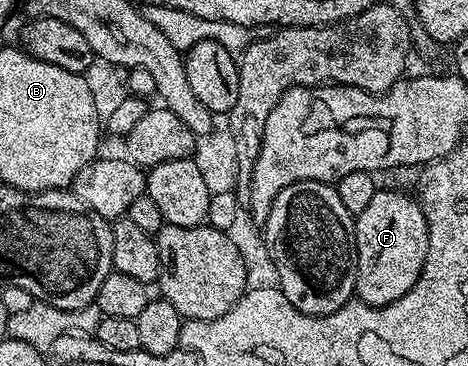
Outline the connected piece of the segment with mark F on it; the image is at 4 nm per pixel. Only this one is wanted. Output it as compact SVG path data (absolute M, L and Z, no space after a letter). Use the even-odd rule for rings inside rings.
M377 189L374 200L356 219L356 293L355 297L367 306L389 306L414 288L428 251L428 224L419 201L400 190Z

